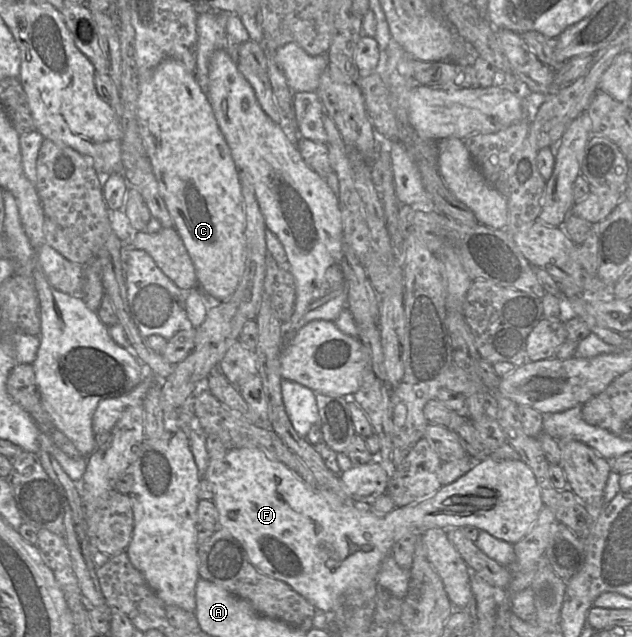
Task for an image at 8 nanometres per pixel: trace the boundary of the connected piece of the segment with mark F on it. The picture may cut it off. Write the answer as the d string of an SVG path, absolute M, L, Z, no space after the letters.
M238 448L227 450L223 457L218 459L210 459L206 470L205 479L207 479L214 493L213 503L218 511L218 525L229 531L229 533L239 541L244 548L248 560L261 573L280 580L289 585L293 590L302 595L316 609L326 613L332 613L339 598L349 589L366 589L377 583L378 574L383 560L392 554L394 544L404 535L411 532L423 533L429 528L454 529L464 526L472 526L479 530L487 531L497 539L504 540L511 544L520 541L530 531L531 527L538 518L541 509L544 507L540 488L536 481L533 471L522 460L499 460L493 457L487 457L481 462L475 462L473 468L466 474L458 478L451 484L442 486L431 496L417 500L412 504L395 508L383 517L375 515L370 506L360 506L352 500L342 500L336 494L325 489L310 488L305 485L292 470L280 461L270 459L266 454L258 448Z

